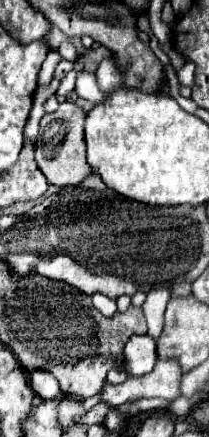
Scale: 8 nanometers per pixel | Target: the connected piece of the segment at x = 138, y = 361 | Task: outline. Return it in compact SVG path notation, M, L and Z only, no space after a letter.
M132 336L124 348L124 368L130 376L148 374L156 358L156 342L150 336Z

